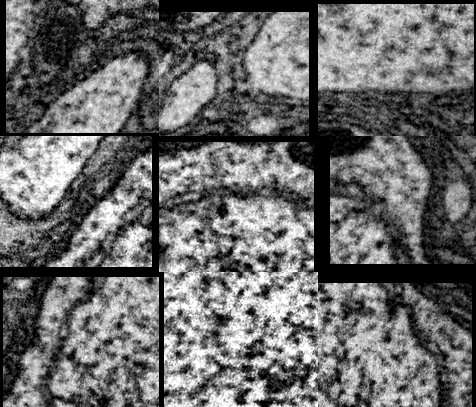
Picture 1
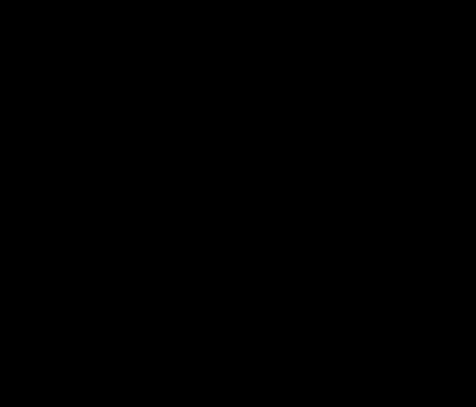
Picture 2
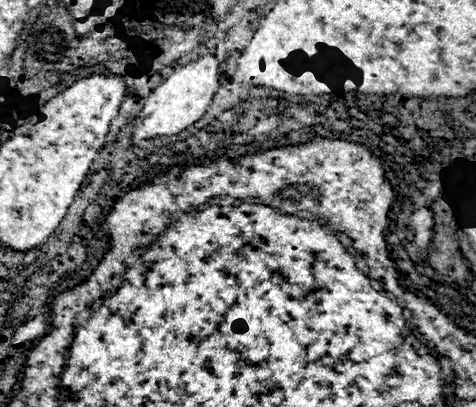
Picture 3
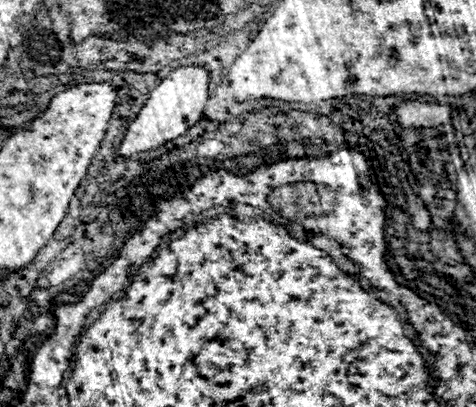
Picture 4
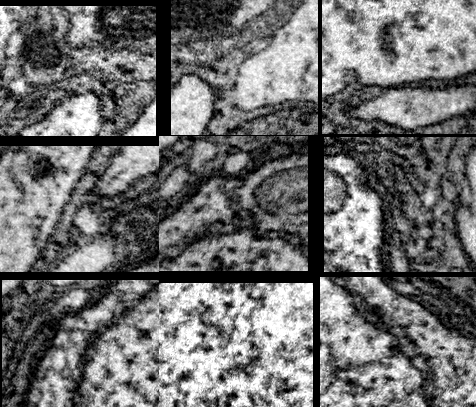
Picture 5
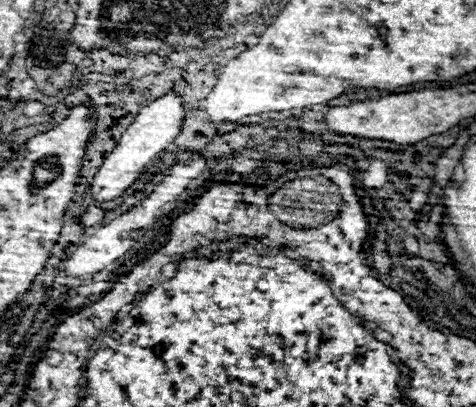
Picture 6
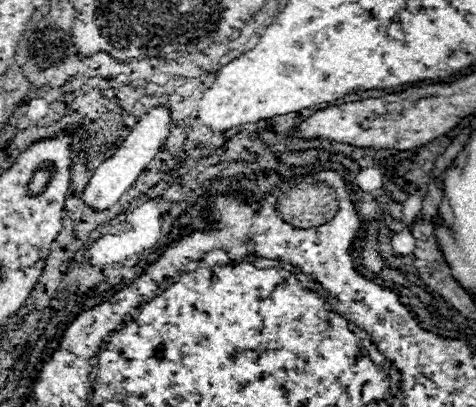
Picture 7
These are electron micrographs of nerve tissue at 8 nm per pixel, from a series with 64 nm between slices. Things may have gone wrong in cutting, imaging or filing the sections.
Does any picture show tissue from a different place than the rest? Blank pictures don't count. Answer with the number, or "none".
none

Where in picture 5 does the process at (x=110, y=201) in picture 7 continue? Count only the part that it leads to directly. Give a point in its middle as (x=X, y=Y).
(x=181, y=123)

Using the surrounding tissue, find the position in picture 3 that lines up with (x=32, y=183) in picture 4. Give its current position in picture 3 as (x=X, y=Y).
(x=32, y=187)

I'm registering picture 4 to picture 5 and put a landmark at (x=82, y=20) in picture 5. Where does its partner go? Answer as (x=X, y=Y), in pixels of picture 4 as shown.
(x=84, y=20)

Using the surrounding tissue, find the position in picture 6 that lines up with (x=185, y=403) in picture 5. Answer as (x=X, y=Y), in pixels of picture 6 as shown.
(x=192, y=390)

